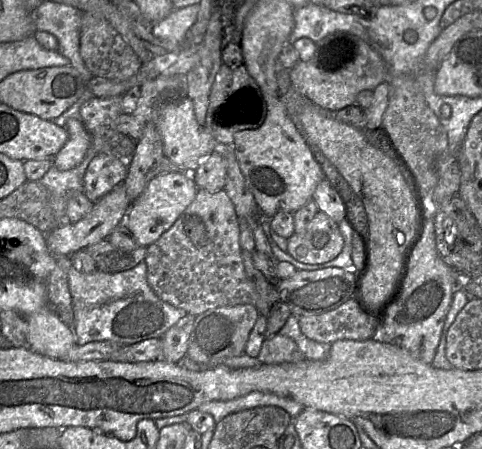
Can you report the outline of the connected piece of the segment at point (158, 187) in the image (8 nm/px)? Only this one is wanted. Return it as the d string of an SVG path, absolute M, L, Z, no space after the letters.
M170 171L151 179L142 193L133 201L119 225L124 226L138 246L148 247L154 243L177 220L194 200L197 187L189 172Z

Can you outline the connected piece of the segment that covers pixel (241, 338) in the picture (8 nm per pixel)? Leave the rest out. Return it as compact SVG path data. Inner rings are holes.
M253 305L222 307L191 316L191 332L186 356L201 366L214 367L232 357L244 354L246 342L259 313Z

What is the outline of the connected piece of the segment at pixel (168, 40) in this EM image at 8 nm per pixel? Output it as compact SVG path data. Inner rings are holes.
M198 4L172 10L165 18L154 23L151 28L153 36L163 41L169 51L182 47L186 32L197 19Z

